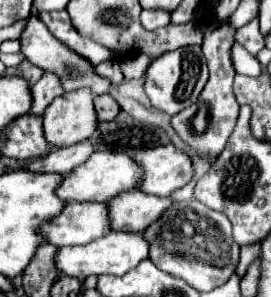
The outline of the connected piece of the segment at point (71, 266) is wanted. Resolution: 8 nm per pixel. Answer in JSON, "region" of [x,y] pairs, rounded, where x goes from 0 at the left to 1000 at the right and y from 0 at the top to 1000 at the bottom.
{"region":[[[410,781],[365,808],[336,808],[328,822],[306,822],[306,828],[225,835],[203,862],[203,882],[232,923],[314,943],[336,923],[454,929],[461,916],[498,902],[535,869],[550,869],[550,815],[535,808],[535,795],[520,781]]]}

